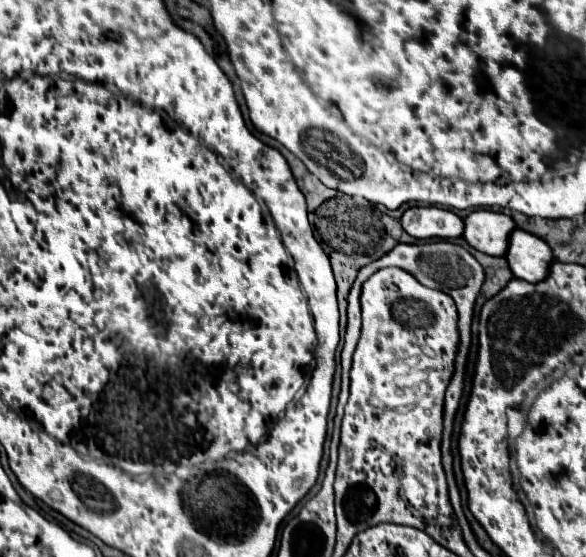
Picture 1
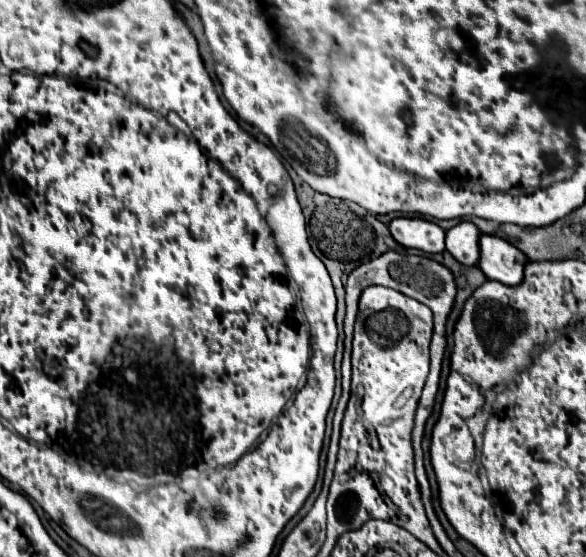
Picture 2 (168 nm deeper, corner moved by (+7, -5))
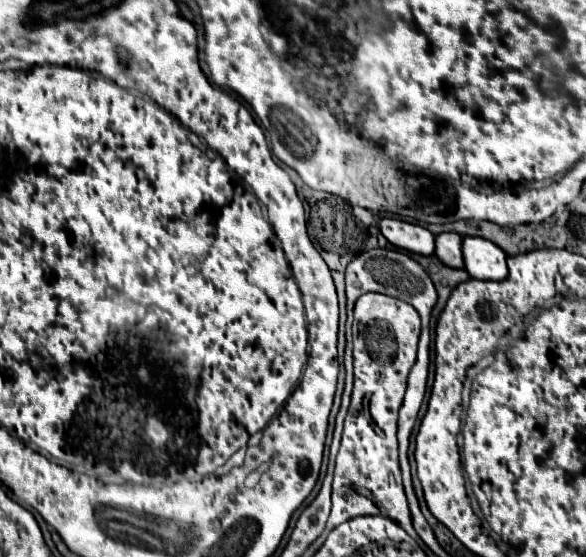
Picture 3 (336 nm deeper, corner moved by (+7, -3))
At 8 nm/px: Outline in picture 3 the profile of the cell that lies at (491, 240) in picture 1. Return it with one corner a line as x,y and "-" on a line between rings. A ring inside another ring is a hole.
443,232
435,236
435,256
451,268
463,268
463,252
461,252
463,236
457,232

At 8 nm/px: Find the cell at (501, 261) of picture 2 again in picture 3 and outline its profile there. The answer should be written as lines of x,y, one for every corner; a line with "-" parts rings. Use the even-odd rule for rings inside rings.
465,236
463,238
465,270
477,280
503,280
507,278
507,254
491,240

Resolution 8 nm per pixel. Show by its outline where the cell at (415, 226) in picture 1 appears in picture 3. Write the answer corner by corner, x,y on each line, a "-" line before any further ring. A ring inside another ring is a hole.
381,218
379,228
391,244
395,244
403,250
409,250
415,254
425,254
425,256
431,256
435,250
435,236
423,226
395,220
395,218

